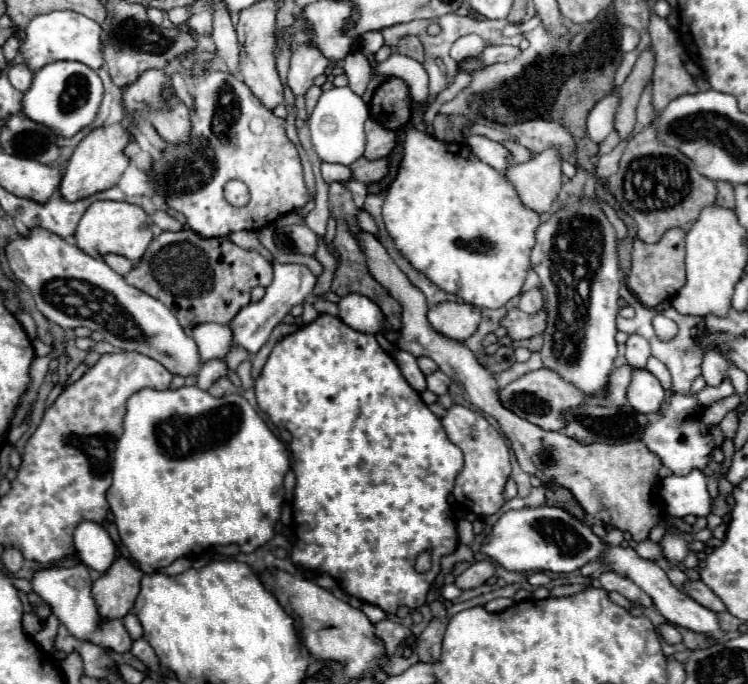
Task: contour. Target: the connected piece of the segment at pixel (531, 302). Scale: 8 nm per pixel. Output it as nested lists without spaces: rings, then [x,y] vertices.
[[[530,289],[526,293],[520,295],[520,303],[518,303],[518,309],[524,311],[526,315],[536,315],[540,309],[542,309],[542,293],[540,289]]]

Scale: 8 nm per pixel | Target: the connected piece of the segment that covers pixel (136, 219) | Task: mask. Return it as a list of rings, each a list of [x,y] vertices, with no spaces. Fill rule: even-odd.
[[[94,201],[76,227],[76,245],[90,257],[102,257],[106,253],[122,255],[130,261],[138,261],[152,241],[150,219],[142,207],[122,201]]]

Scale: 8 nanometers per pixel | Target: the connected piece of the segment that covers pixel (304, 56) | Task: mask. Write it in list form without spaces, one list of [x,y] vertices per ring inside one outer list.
[[[298,45],[292,49],[292,63],[288,73],[288,85],[294,93],[306,95],[306,91],[312,87],[316,75],[322,75],[328,67],[328,59],[322,57],[316,45]]]

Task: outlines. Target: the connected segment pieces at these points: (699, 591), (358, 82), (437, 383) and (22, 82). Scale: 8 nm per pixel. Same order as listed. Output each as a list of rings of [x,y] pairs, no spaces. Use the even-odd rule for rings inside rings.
[[[686,581],[684,583],[684,589],[686,589],[686,593],[694,599],[694,601],[698,601],[700,605],[704,605],[706,609],[710,609],[710,611],[726,611],[726,607],[722,605],[722,601],[718,601],[718,597],[702,583],[702,581]]]
[[[356,49],[352,51],[346,59],[344,59],[344,73],[348,77],[348,87],[356,93],[356,95],[364,95],[366,85],[372,77],[372,69],[368,59]]]
[[[434,371],[426,377],[426,383],[428,383],[428,391],[436,393],[436,395],[442,395],[448,391],[448,385],[450,385],[450,377],[444,375],[442,371]]]
[[[12,65],[8,77],[10,77],[10,83],[12,83],[18,91],[26,93],[26,91],[30,89],[30,85],[32,85],[34,73],[32,73],[26,65]]]

